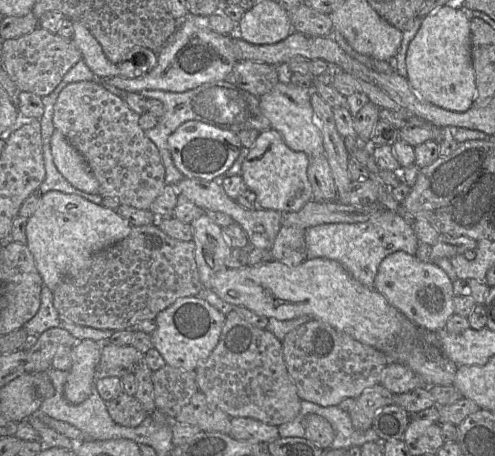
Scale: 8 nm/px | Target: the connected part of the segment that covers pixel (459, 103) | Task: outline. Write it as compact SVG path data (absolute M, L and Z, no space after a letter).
M443 6L428 14L408 46L407 80L426 101L454 112L469 110L477 97L471 58L470 18L460 7Z

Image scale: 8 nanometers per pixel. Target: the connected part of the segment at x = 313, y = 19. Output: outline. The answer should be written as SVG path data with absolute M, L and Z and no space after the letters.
M308 4L289 13L292 29L310 37L331 37L333 24L330 16L311 8Z

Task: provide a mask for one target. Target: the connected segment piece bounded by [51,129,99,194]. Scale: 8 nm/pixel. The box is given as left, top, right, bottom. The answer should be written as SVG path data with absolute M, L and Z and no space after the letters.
M56 129L51 137L51 152L58 171L73 187L89 194L99 193L99 182L83 156Z

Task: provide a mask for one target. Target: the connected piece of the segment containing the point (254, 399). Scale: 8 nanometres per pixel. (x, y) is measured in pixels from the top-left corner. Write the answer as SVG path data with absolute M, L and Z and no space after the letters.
M234 310L226 315L217 346L195 372L199 391L231 418L253 418L279 426L299 413L302 400L287 371L281 341L267 329L246 322Z

